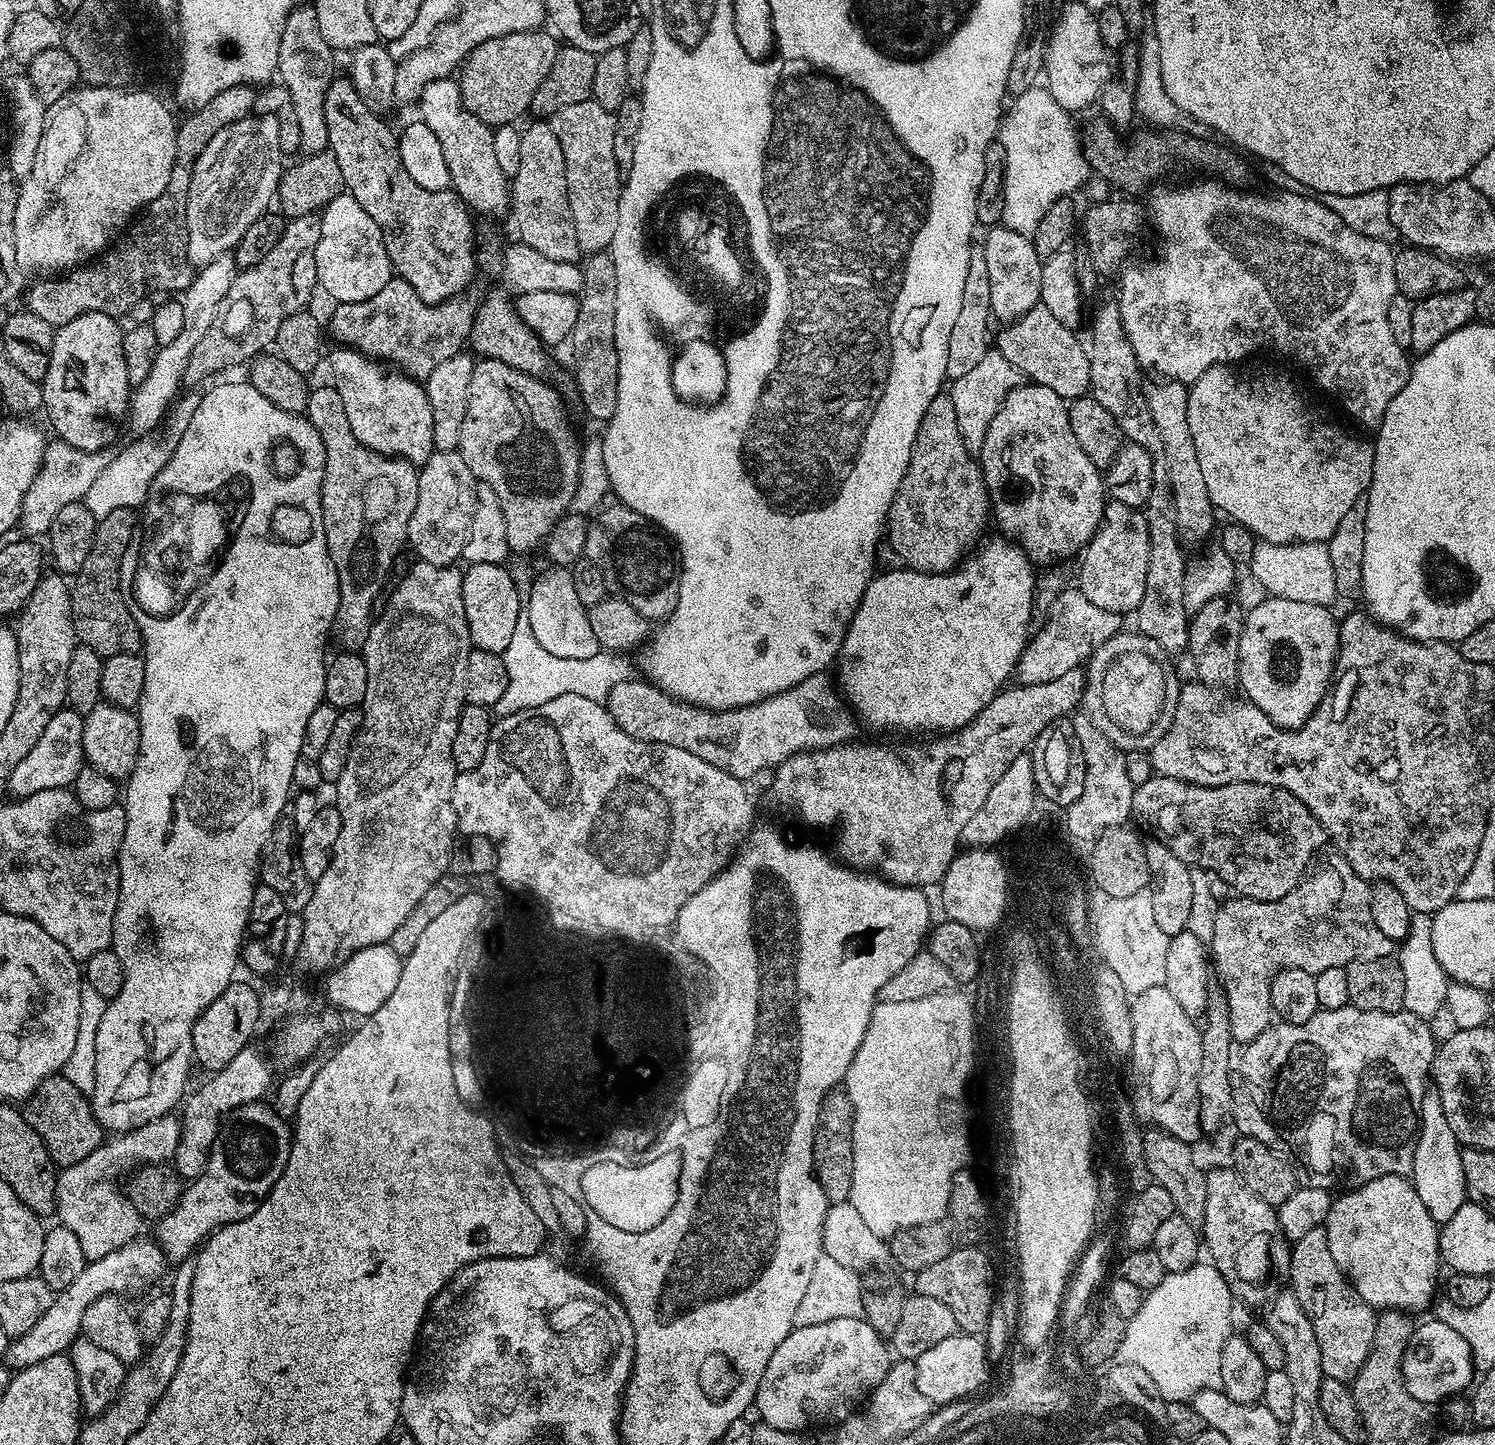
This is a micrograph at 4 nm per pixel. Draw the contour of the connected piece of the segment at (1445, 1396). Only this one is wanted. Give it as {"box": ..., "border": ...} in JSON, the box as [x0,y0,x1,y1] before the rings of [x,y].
{"box":[1402,1320,1474,1406],"border":[[[1428,1320],[1425,1324],[1417,1323],[1410,1346],[1404,1351],[1402,1367],[1410,1394],[1414,1394],[1414,1398],[1424,1404],[1432,1406],[1435,1405],[1435,1400],[1447,1401],[1460,1394],[1468,1383],[1473,1383],[1474,1353],[1459,1327],[1456,1329],[1444,1320]]]}

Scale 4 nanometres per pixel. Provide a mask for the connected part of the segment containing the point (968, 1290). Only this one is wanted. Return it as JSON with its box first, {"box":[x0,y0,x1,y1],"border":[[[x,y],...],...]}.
{"box":[920,1246,996,1334],"border":[[[956,1246],[953,1251],[932,1266],[927,1266],[927,1272],[920,1277],[920,1289],[927,1292],[928,1298],[938,1298],[938,1302],[950,1306],[954,1313],[957,1329],[964,1334],[980,1334],[985,1331],[987,1322],[992,1316],[996,1296],[996,1280],[993,1270],[985,1263],[984,1256],[978,1256],[973,1247]]]}

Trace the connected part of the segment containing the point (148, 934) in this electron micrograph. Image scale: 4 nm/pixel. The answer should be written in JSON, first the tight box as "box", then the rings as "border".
{"box":[90,382,340,1134],"border":[[[243,382],[243,383],[244,383],[244,384],[220,384],[220,385],[218,385],[218,386],[217,386],[217,388],[212,388],[212,389],[210,389],[210,390],[209,390],[209,392],[208,392],[208,393],[206,393],[206,394],[205,394],[205,396],[204,396],[204,397],[202,397],[202,398],[201,398],[201,400],[200,400],[200,405],[198,405],[198,406],[197,406],[197,408],[196,408],[196,409],[194,409],[194,410],[193,410],[193,412],[192,412],[192,417],[190,417],[190,416],[188,416],[188,417],[187,417],[187,420],[186,420],[186,423],[185,423],[185,425],[184,425],[184,428],[183,428],[183,431],[181,431],[181,432],[180,432],[180,433],[179,433],[179,436],[178,436],[178,438],[180,438],[180,441],[178,441],[178,442],[177,442],[177,444],[176,444],[176,449],[174,449],[174,450],[173,450],[173,452],[172,452],[172,457],[170,457],[170,458],[168,458],[168,457],[167,457],[167,459],[165,459],[165,460],[164,460],[164,461],[163,461],[163,464],[162,464],[162,465],[161,465],[161,467],[160,467],[160,470],[159,470],[159,472],[158,472],[158,474],[157,474],[157,476],[156,476],[156,477],[155,477],[155,478],[154,478],[154,479],[153,479],[153,482],[152,482],[152,486],[151,486],[151,488],[150,488],[150,490],[149,490],[149,492],[148,492],[148,499],[147,499],[147,500],[146,500],[146,501],[144,501],[144,503],[143,503],[143,505],[142,505],[142,528],[143,528],[143,524],[144,524],[144,553],[142,553],[142,554],[141,554],[141,556],[135,556],[135,554],[129,554],[129,555],[127,555],[127,556],[124,556],[124,557],[123,557],[123,558],[122,558],[122,566],[121,566],[121,567],[120,567],[120,593],[121,593],[121,594],[122,594],[122,598],[123,598],[123,599],[124,599],[124,601],[125,601],[125,602],[126,602],[126,606],[127,606],[127,607],[128,607],[128,609],[129,609],[129,610],[130,610],[130,614],[131,614],[131,615],[132,615],[132,617],[133,617],[133,618],[134,618],[134,622],[135,622],[135,623],[136,623],[136,625],[137,625],[137,626],[138,626],[138,630],[139,630],[139,631],[140,631],[140,637],[142,637],[142,638],[143,638],[143,639],[144,639],[144,647],[143,647],[143,649],[142,649],[142,655],[143,655],[143,658],[144,658],[144,665],[145,665],[145,666],[146,666],[146,686],[145,686],[145,687],[144,687],[144,689],[143,689],[143,690],[142,690],[142,698],[141,698],[141,699],[140,699],[140,707],[139,707],[139,709],[138,709],[138,715],[139,715],[139,717],[140,717],[140,753],[139,753],[139,754],[138,754],[138,762],[137,762],[137,763],[136,763],[136,768],[135,768],[135,770],[134,770],[134,771],[133,771],[133,772],[132,772],[132,774],[131,774],[131,776],[129,776],[129,777],[128,777],[128,779],[127,779],[127,781],[126,781],[126,787],[125,787],[125,788],[124,788],[124,789],[123,789],[123,792],[122,792],[122,807],[123,807],[123,810],[124,810],[124,817],[125,817],[125,818],[126,818],[126,830],[125,830],[125,831],[124,831],[124,837],[123,837],[123,838],[122,838],[122,846],[121,846],[121,847],[120,847],[120,897],[119,897],[119,898],[118,898],[118,906],[117,906],[117,907],[116,907],[116,913],[115,913],[115,914],[114,914],[114,926],[113,926],[113,927],[112,927],[112,946],[111,946],[111,949],[112,949],[112,950],[113,950],[113,951],[115,951],[115,952],[116,952],[116,954],[117,954],[117,958],[118,958],[118,959],[119,959],[119,960],[120,960],[120,964],[121,964],[121,966],[122,966],[122,968],[123,968],[123,971],[124,971],[124,984],[123,984],[123,985],[122,985],[122,987],[121,987],[121,989],[120,989],[120,990],[119,990],[119,991],[118,991],[118,994],[117,994],[117,996],[116,996],[116,997],[114,997],[114,998],[112,998],[112,999],[111,999],[111,1000],[110,1000],[110,1002],[109,1002],[109,1003],[108,1003],[108,1005],[107,1005],[107,1006],[106,1006],[106,1014],[102,1014],[102,1022],[98,1022],[98,1034],[97,1034],[97,1035],[96,1035],[96,1037],[95,1037],[95,1038],[94,1038],[94,1050],[95,1050],[95,1051],[96,1051],[96,1053],[97,1053],[97,1054],[98,1054],[98,1062],[94,1062],[94,1074],[95,1074],[95,1075],[96,1075],[96,1085],[95,1085],[95,1086],[94,1086],[94,1090],[93,1090],[93,1091],[92,1091],[92,1093],[91,1093],[91,1094],[90,1094],[90,1103],[91,1103],[91,1105],[92,1105],[92,1112],[93,1112],[93,1113],[94,1113],[94,1114],[95,1114],[95,1115],[96,1115],[96,1120],[97,1120],[97,1121],[98,1121],[98,1123],[100,1123],[100,1126],[101,1126],[101,1129],[104,1129],[104,1130],[107,1130],[107,1131],[108,1131],[108,1128],[109,1128],[109,1130],[110,1130],[110,1131],[109,1131],[109,1133],[112,1133],[112,1134],[119,1134],[119,1133],[122,1133],[122,1132],[130,1132],[130,1131],[132,1131],[132,1129],[134,1129],[134,1128],[138,1128],[138,1127],[140,1127],[140,1126],[142,1126],[142,1125],[143,1125],[143,1124],[145,1124],[145,1123],[146,1123],[146,1122],[150,1122],[150,1121],[151,1121],[151,1120],[153,1120],[153,1119],[154,1119],[154,1118],[158,1118],[158,1117],[159,1117],[159,1116],[167,1116],[167,1115],[169,1115],[169,1113],[171,1113],[171,1112],[172,1112],[172,1111],[173,1111],[173,1109],[172,1109],[172,1107],[174,1107],[174,1106],[175,1106],[175,1104],[176,1104],[176,1103],[177,1103],[177,1104],[176,1104],[176,1107],[177,1107],[177,1105],[179,1105],[179,1104],[180,1104],[180,1103],[181,1103],[181,1100],[182,1100],[182,1097],[183,1097],[183,1096],[184,1096],[184,1095],[185,1095],[185,1092],[184,1092],[184,1083],[186,1083],[186,1082],[187,1082],[187,1080],[188,1080],[188,1067],[190,1067],[190,1066],[191,1066],[191,1065],[192,1065],[192,1066],[193,1066],[193,1064],[194,1064],[194,1057],[193,1057],[193,1055],[192,1055],[192,1031],[193,1031],[193,1030],[194,1030],[194,1022],[195,1022],[195,1021],[196,1021],[196,1019],[197,1019],[197,1018],[199,1018],[199,1017],[200,1017],[200,1015],[201,1015],[201,1014],[202,1014],[202,1010],[206,1010],[206,1006],[210,1006],[210,1002],[214,1002],[214,998],[218,998],[218,994],[222,994],[222,990],[226,990],[226,986],[227,986],[227,985],[228,985],[228,984],[230,984],[230,983],[233,983],[233,980],[234,980],[234,977],[235,977],[235,976],[232,976],[232,975],[234,975],[234,974],[235,974],[235,972],[236,972],[236,964],[237,964],[237,968],[238,968],[238,961],[239,961],[239,960],[240,960],[240,959],[241,959],[241,954],[240,954],[240,946],[241,946],[241,944],[243,944],[243,943],[244,943],[244,932],[245,932],[245,930],[247,930],[247,928],[248,928],[248,919],[249,919],[249,918],[250,918],[250,902],[251,902],[251,901],[252,901],[252,899],[253,899],[253,898],[254,898],[254,890],[255,890],[255,889],[256,889],[256,885],[257,885],[257,883],[258,883],[258,861],[259,861],[259,859],[260,859],[260,857],[261,857],[261,856],[263,856],[263,854],[264,854],[264,847],[265,847],[265,846],[266,846],[266,842],[267,842],[267,841],[268,841],[268,839],[269,839],[269,838],[270,838],[270,837],[271,837],[271,836],[272,836],[272,831],[273,831],[273,830],[274,830],[274,826],[275,826],[275,825],[276,825],[276,823],[277,823],[277,822],[278,822],[278,818],[279,818],[279,817],[280,817],[280,816],[281,816],[281,814],[282,814],[282,813],[283,813],[283,812],[284,812],[284,811],[285,811],[285,808],[286,808],[286,805],[287,805],[287,804],[288,804],[288,803],[289,803],[289,800],[290,800],[290,793],[291,793],[291,792],[292,792],[292,791],[293,791],[293,788],[294,788],[294,785],[293,785],[293,782],[292,782],[292,779],[293,779],[293,778],[294,778],[294,768],[295,768],[295,764],[296,764],[296,763],[297,763],[297,762],[299,762],[299,761],[300,761],[300,760],[301,760],[301,758],[302,758],[302,757],[301,757],[301,754],[300,754],[300,751],[301,751],[301,750],[302,750],[302,733],[304,733],[304,732],[305,732],[305,731],[306,731],[306,722],[307,722],[307,721],[308,721],[308,720],[309,720],[309,718],[310,718],[310,714],[314,714],[314,710],[315,710],[315,709],[316,709],[316,708],[317,708],[317,706],[319,706],[319,704],[321,704],[321,702],[322,702],[322,701],[323,701],[323,700],[324,700],[324,670],[325,670],[325,667],[326,667],[326,655],[325,655],[325,656],[324,656],[324,635],[326,635],[326,634],[327,634],[327,635],[329,635],[329,633],[331,633],[331,632],[332,632],[332,623],[333,623],[333,622],[334,622],[334,618],[335,618],[335,617],[336,617],[336,611],[337,611],[337,610],[338,610],[338,598],[339,598],[339,597],[340,597],[340,595],[339,595],[339,594],[338,594],[338,574],[337,574],[337,573],[336,573],[336,571],[335,571],[335,570],[334,570],[334,562],[333,562],[333,561],[332,561],[332,559],[331,559],[331,558],[330,558],[330,554],[329,554],[329,553],[328,553],[328,547],[327,547],[327,546],[326,546],[326,534],[325,534],[325,533],[324,533],[324,511],[323,511],[323,510],[322,510],[322,498],[321,498],[321,497],[320,497],[320,495],[321,495],[321,494],[322,494],[322,478],[323,478],[323,477],[324,477],[324,458],[323,458],[323,455],[321,455],[321,453],[323,453],[323,451],[324,451],[324,447],[323,447],[323,446],[322,446],[322,438],[321,438],[321,437],[320,437],[320,435],[319,435],[319,434],[318,434],[318,430],[314,430],[314,429],[313,429],[313,428],[312,428],[312,423],[311,423],[311,422],[310,422],[310,421],[308,421],[308,417],[307,417],[307,415],[304,415],[304,414],[297,414],[297,413],[295,413],[295,412],[287,412],[287,411],[286,411],[286,410],[282,410],[282,409],[281,409],[281,408],[279,408],[279,407],[278,407],[278,406],[276,406],[276,405],[275,405],[275,404],[274,404],[274,402],[270,402],[270,398],[262,398],[262,394],[258,394],[258,390],[257,390],[257,389],[256,389],[256,388],[255,388],[255,386],[253,386],[253,384],[251,384],[251,383],[250,383],[250,382]]]}

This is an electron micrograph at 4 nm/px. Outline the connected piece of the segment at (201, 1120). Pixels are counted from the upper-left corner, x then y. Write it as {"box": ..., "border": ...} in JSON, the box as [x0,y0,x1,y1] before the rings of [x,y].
{"box":[174,1046,274,1182],"border":[[[256,1046],[242,1049],[225,1068],[211,1073],[207,1077],[209,1080],[192,1097],[189,1095],[183,1101],[184,1116],[180,1120],[180,1141],[174,1157],[174,1167],[185,1181],[191,1182],[204,1175],[212,1149],[218,1144],[222,1118],[238,1106],[263,1101],[267,1092],[269,1095],[274,1084],[273,1065],[265,1053],[264,1056]]]}

